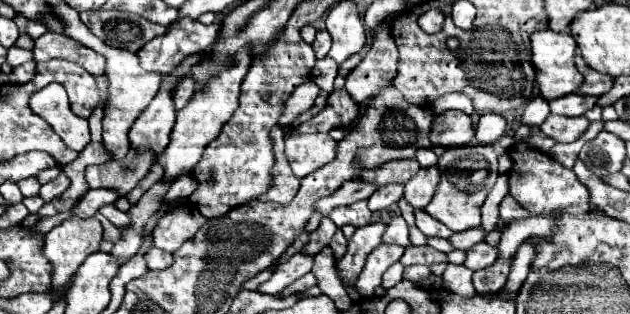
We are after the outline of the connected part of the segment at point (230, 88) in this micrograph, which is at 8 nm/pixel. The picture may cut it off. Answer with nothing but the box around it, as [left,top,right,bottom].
[156,50,252,180]

